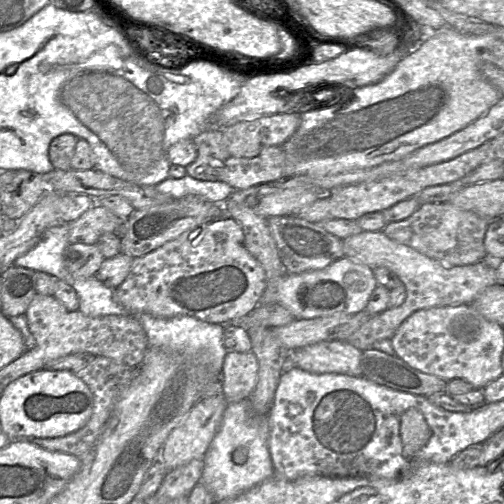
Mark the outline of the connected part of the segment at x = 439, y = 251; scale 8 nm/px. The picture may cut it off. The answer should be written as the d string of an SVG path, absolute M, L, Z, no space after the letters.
M449 202L428 203L421 205L407 219L387 223L382 231L388 238L445 265L464 266L485 259L484 237L489 223L489 220L474 212L460 209Z

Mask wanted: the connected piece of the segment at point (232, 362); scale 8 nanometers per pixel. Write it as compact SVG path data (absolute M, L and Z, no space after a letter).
M228 352L221 372L221 392L229 403L250 397L258 380L259 364L250 352Z

